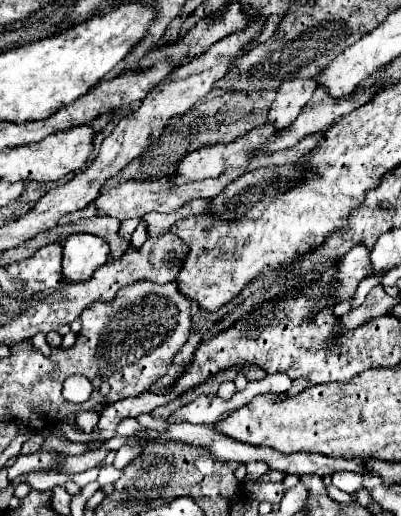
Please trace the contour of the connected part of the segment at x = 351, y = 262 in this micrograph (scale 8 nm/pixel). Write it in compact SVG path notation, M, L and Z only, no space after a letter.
M357 245L353 247L343 259L341 259L341 265L339 265L339 271L337 271L337 279L339 279L339 285L337 285L337 291L335 291L335 299L337 301L347 301L353 297L357 285L361 283L361 279L369 277L371 275L371 263L369 263L369 249L365 249L365 245Z

